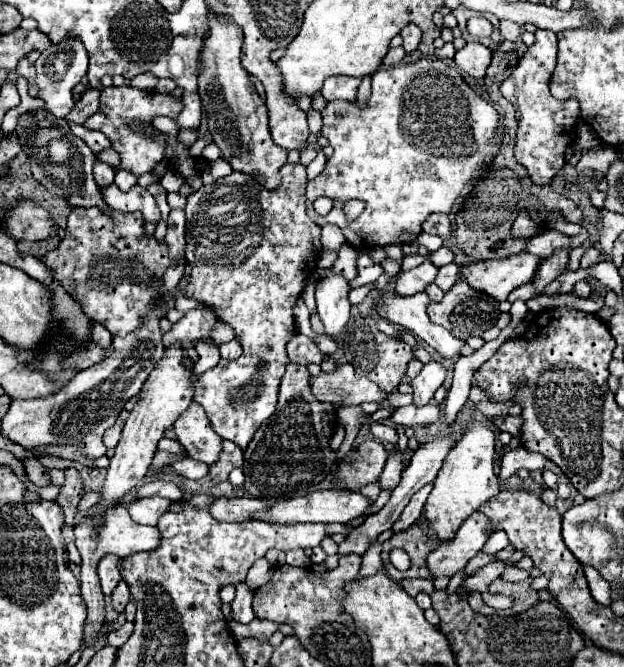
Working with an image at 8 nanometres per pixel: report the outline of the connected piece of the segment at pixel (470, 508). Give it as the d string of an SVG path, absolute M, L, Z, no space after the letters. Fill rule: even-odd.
M479 418L475 426L465 432L465 436L451 448L449 456L443 462L443 468L433 482L433 490L423 506L423 516L429 528L435 532L439 542L451 542L459 530L459 526L481 506L487 498L497 496L499 482L493 472L493 458L495 458L495 430L487 428L489 422Z

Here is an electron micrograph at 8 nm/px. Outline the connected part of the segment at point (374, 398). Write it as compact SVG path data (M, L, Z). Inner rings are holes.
M341 364L335 368L335 372L319 372L317 376L311 376L311 388L317 400L331 402L335 406L357 406L361 402L381 402L385 400L385 392L381 392L369 378L359 376L351 364Z

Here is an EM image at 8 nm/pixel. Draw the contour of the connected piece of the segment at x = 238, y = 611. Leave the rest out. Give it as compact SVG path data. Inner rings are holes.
M243 582L243 584L237 584L237 596L233 600L233 618L241 624L249 624L255 614L251 610L251 598L253 598L253 590Z

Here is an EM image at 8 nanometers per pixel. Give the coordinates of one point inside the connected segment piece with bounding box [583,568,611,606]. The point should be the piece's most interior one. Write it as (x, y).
(600, 590)

